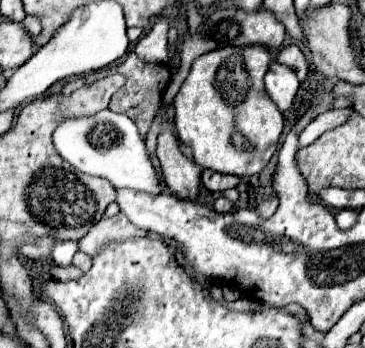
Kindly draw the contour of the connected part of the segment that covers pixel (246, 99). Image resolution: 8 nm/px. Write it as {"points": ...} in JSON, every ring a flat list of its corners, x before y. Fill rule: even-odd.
{"points":[[226,46,212,50,192,62,192,68,174,98,176,132,180,142,188,144,194,152,194,160,202,168,216,170,220,174,252,176,258,174,278,148,278,140,284,126,284,116,264,90,264,74,274,56,266,46]]}

